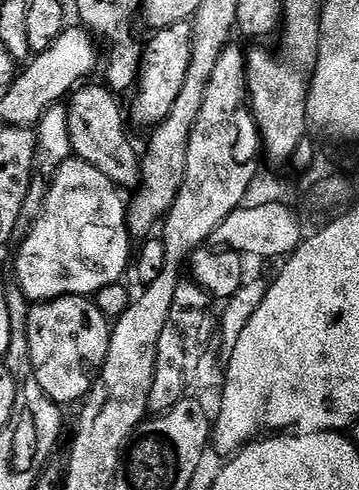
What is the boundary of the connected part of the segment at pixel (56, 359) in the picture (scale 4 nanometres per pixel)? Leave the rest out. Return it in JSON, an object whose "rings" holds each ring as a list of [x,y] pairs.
{"rings":[[[85,296],[38,302],[29,312],[31,364],[39,388],[53,402],[80,403],[88,395],[95,375],[105,367],[111,322],[99,312],[96,301]]]}

